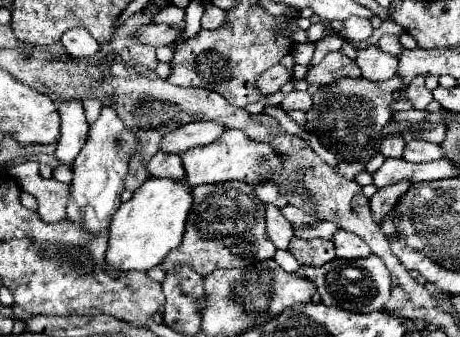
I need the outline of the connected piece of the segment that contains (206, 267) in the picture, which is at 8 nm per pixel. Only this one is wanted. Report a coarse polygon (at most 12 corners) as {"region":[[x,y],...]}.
{"region":[[247,183],[191,187],[183,243],[161,263],[199,275],[273,259]]}

